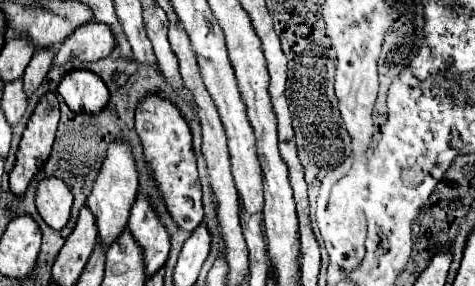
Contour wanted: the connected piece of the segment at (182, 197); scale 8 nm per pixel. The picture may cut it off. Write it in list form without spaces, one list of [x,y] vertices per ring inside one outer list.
[[[151,94],[145,96],[145,100],[137,108],[135,130],[143,146],[145,162],[153,172],[155,186],[163,196],[167,212],[181,230],[193,232],[203,220],[203,206],[201,206],[201,184],[197,178],[197,164],[191,148],[191,132],[187,122],[169,100]]]

